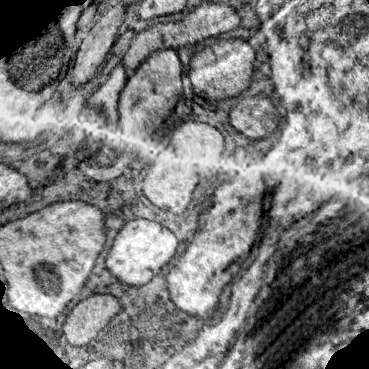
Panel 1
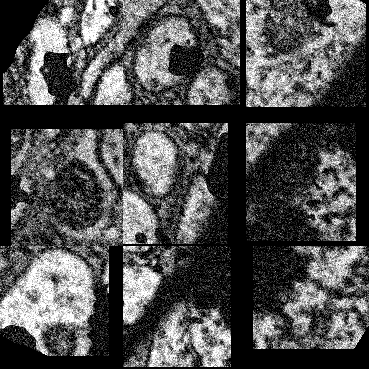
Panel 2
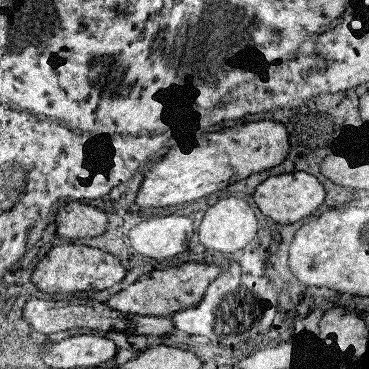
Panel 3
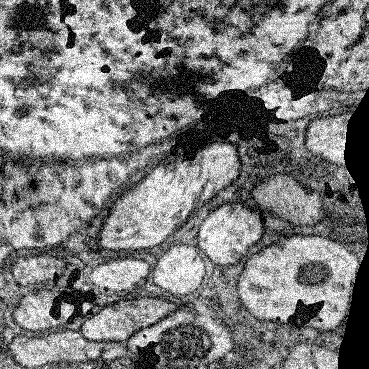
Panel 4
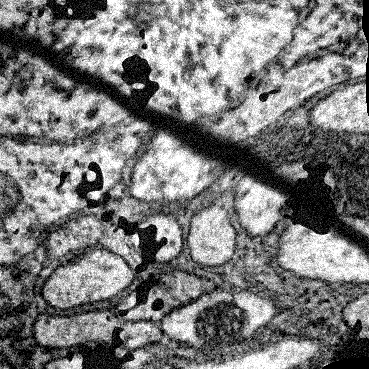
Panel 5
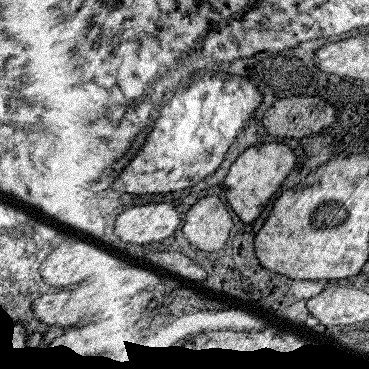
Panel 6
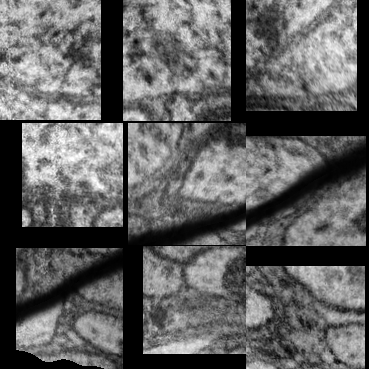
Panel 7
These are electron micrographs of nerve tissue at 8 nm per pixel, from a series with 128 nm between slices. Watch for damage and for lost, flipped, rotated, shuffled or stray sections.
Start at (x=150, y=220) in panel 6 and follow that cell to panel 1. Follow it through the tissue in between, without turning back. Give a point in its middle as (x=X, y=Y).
(x=195, y=145)

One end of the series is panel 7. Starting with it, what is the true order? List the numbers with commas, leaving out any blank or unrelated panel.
7, 6, 5, 4, 3, 2, 1

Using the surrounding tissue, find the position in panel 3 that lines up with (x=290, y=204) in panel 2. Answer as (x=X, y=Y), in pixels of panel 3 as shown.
(x=144, y=47)

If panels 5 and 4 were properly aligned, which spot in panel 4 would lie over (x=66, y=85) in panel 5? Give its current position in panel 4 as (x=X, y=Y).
(x=33, y=105)

